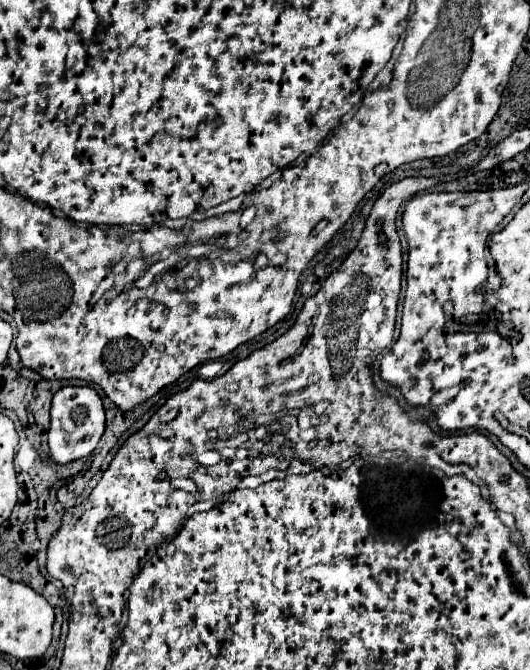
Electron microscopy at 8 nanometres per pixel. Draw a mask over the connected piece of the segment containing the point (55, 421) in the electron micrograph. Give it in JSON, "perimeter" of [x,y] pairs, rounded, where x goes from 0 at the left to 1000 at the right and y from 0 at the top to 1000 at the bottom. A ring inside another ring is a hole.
{"perimeter":[[[125,575],[102,590],[94,613],[94,640],[91,640],[94,682],[102,691],[121,694],[166,682],[181,670],[192,646],[196,646],[196,604],[174,578]]]}

